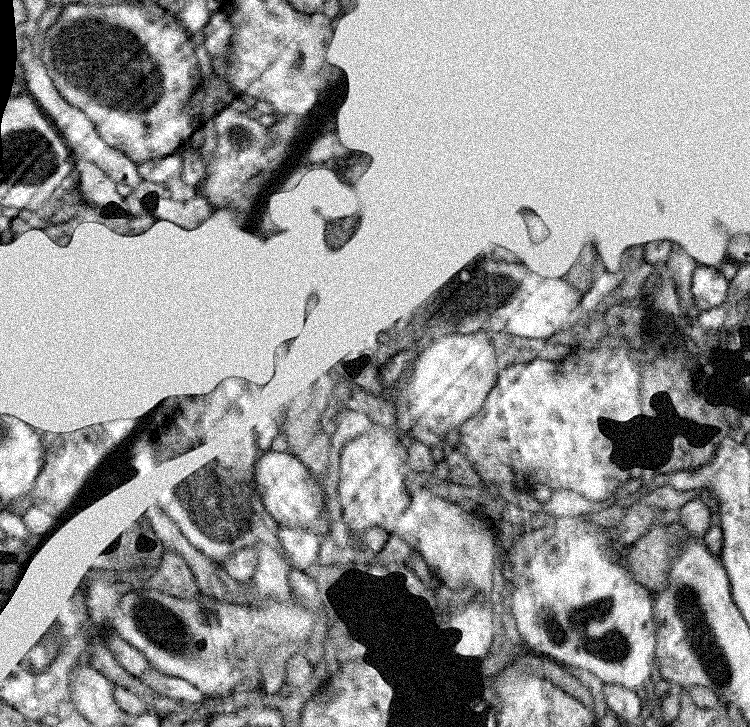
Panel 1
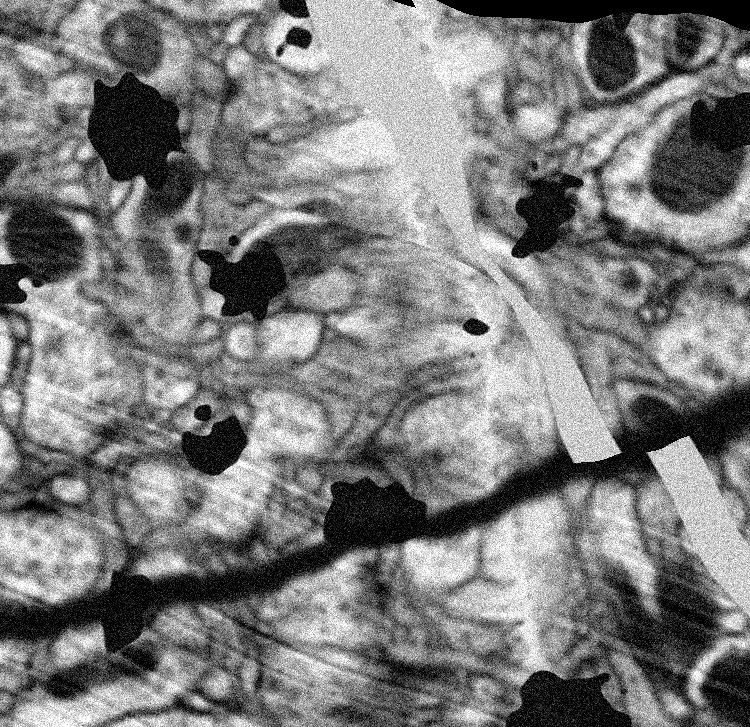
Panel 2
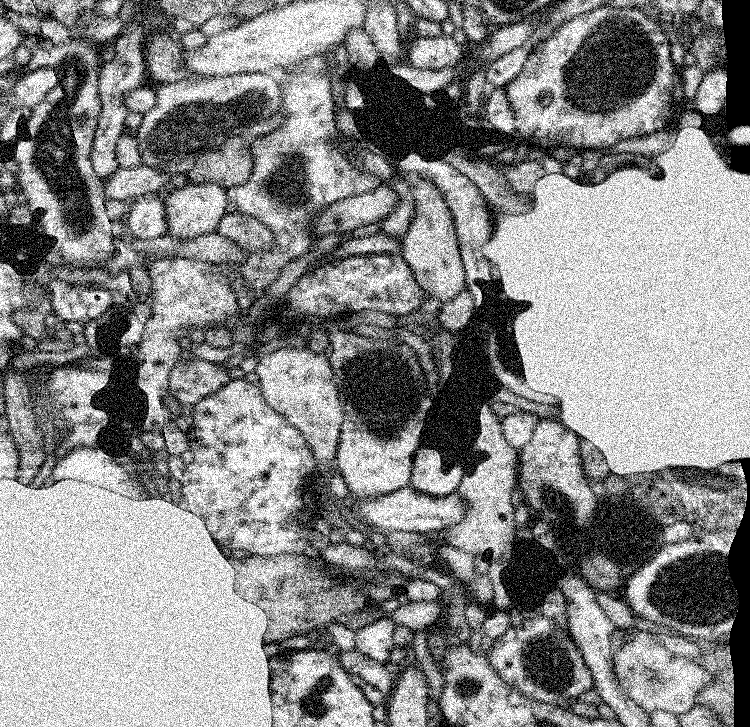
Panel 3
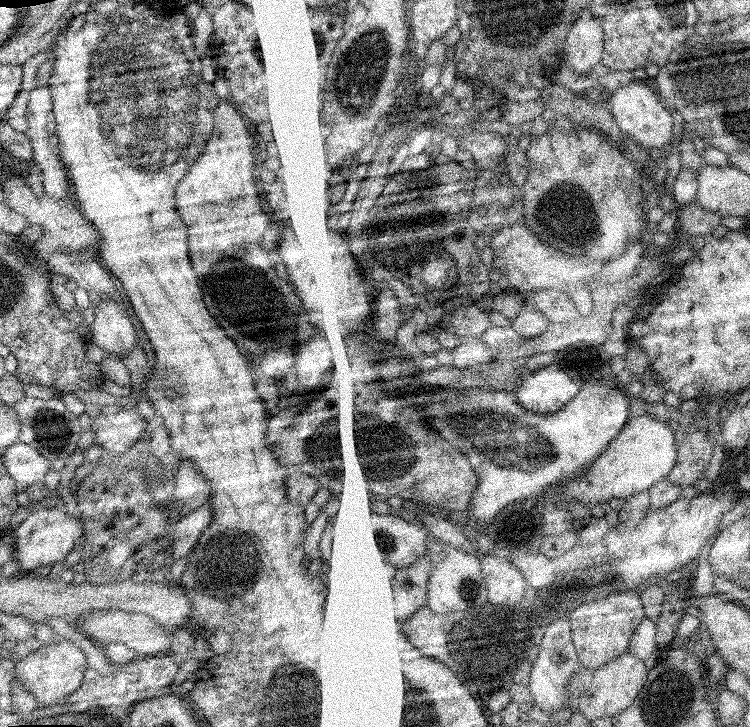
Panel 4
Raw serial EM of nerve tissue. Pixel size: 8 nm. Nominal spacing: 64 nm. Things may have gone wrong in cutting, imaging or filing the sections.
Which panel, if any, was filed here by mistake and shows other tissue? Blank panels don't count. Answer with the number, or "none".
4

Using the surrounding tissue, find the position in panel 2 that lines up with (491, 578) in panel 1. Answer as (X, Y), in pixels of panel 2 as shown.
(200, 527)

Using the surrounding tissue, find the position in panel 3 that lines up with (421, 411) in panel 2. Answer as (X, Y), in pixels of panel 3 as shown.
(329, 275)

